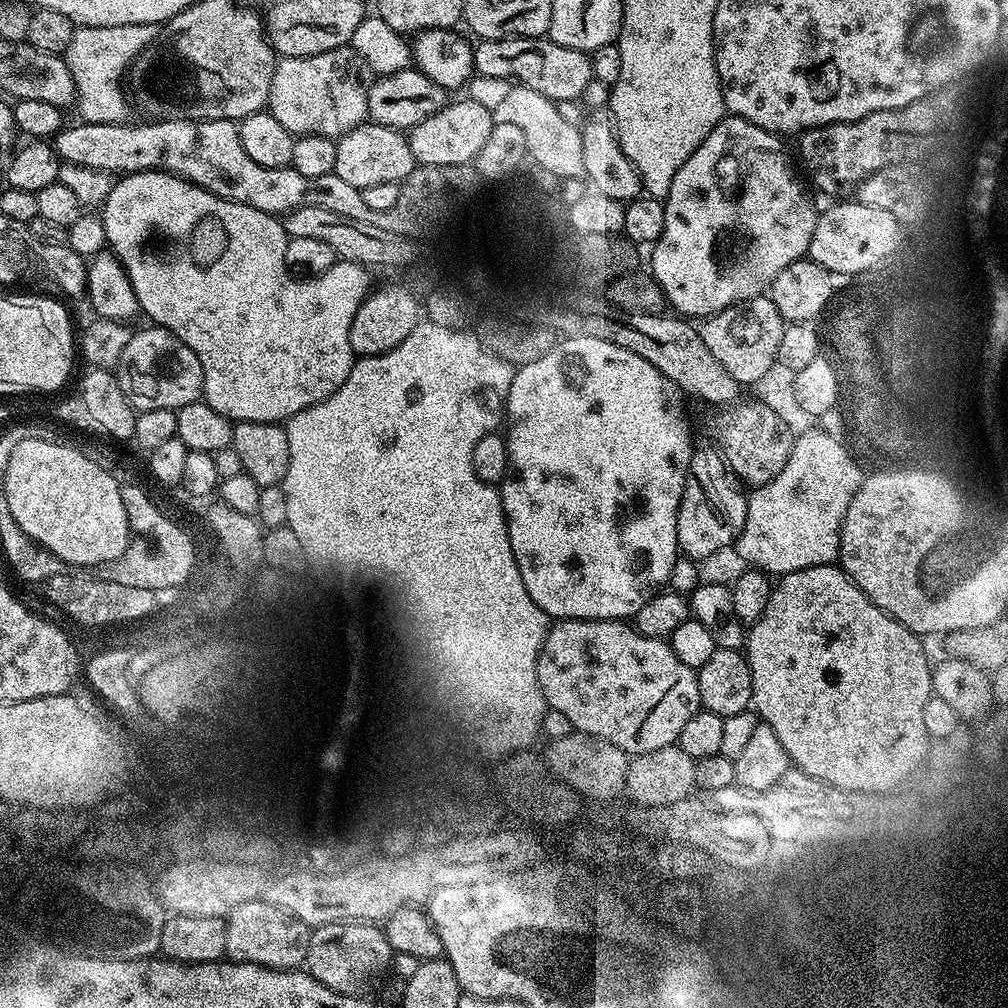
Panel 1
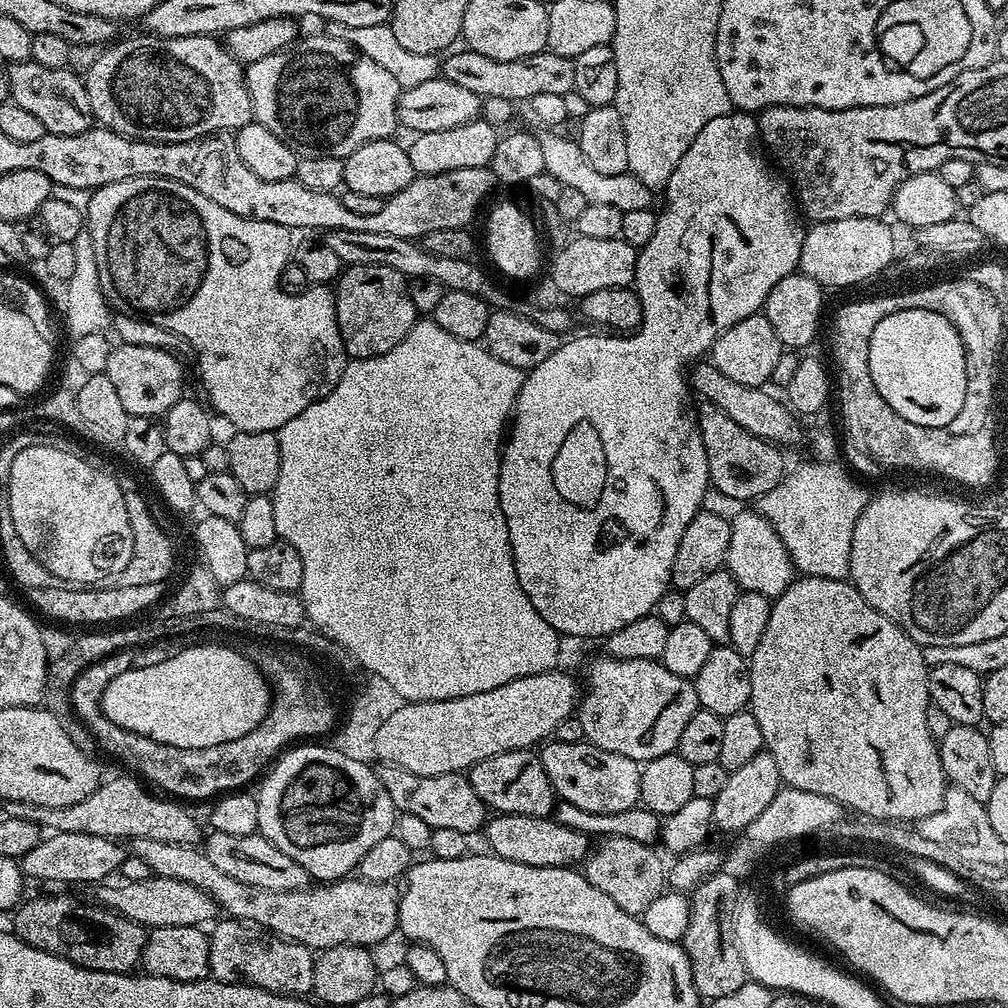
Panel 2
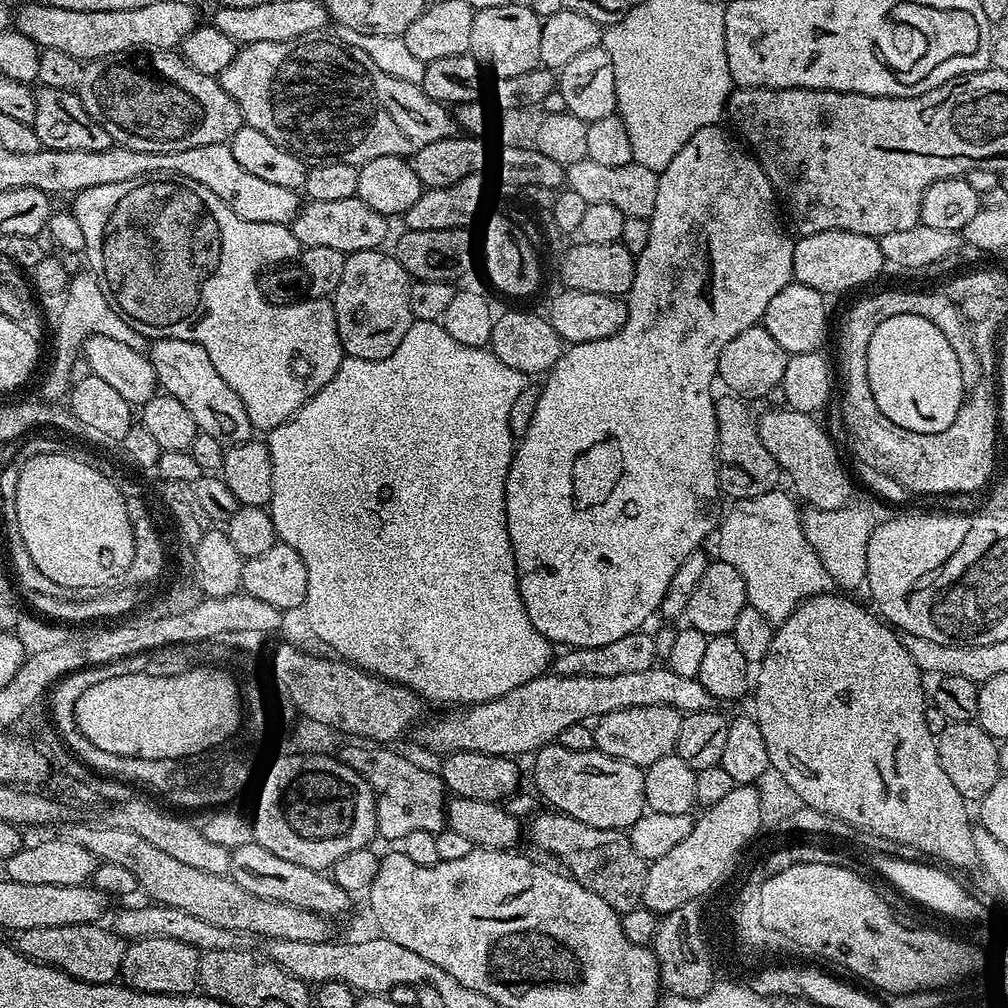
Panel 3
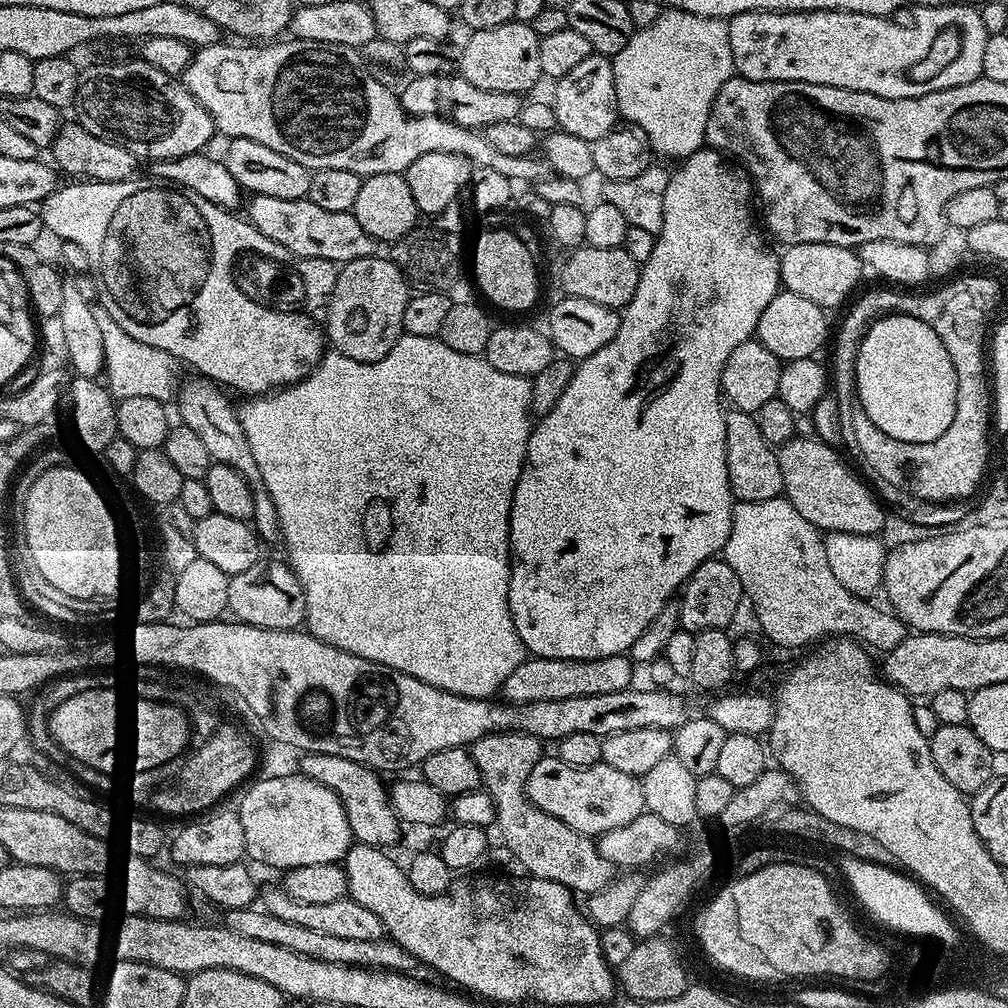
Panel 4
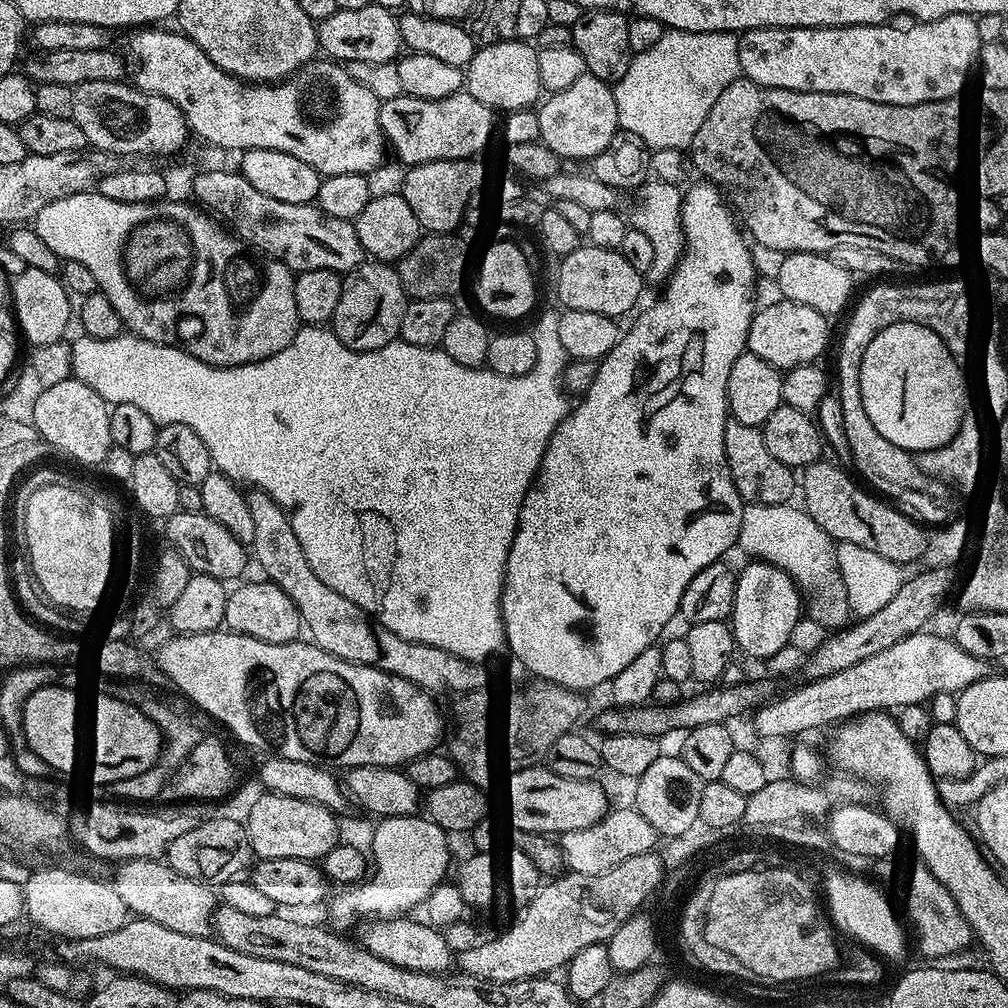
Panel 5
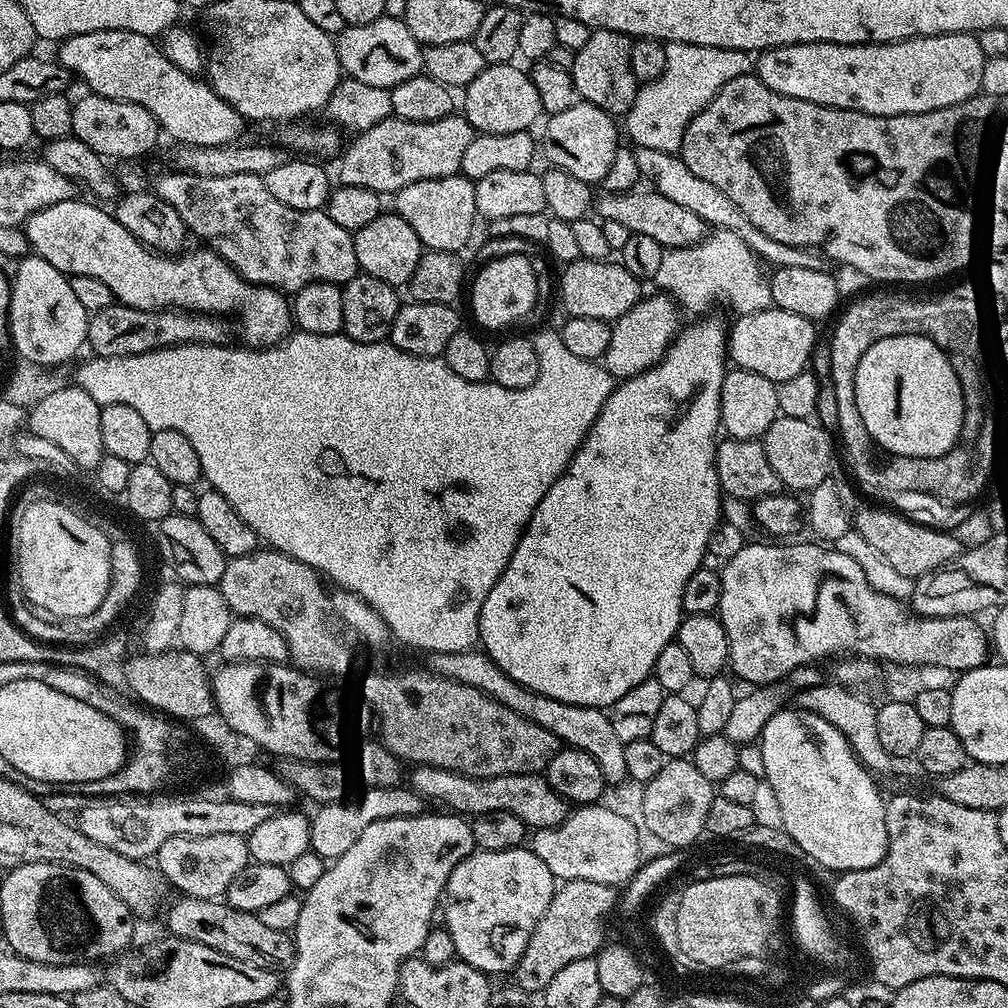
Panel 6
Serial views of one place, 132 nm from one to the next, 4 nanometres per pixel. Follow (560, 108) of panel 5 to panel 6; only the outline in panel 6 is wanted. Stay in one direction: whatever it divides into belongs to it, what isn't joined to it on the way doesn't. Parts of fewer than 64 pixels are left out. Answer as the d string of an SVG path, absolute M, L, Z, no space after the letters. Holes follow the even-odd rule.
M578 102L570 106L570 110L562 110L562 114L548 116L548 125L544 128L544 140L542 136L542 152L548 155L548 164L553 168L560 168L566 174L591 186L599 185L606 178L606 170L610 170L610 162L614 162L617 148L622 144L622 132L616 129L617 121L609 112L604 112L598 106Z

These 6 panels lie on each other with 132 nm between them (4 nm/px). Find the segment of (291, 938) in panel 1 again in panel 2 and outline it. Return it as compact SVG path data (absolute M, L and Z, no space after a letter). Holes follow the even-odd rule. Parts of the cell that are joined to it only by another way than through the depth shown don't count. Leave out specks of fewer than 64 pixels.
M235 918L217 919L211 925L210 942L211 979L231 984L252 984L268 992L279 992L282 996L303 997L312 992L314 982L313 949L296 940L285 940L275 932L261 928L259 924L249 924Z

